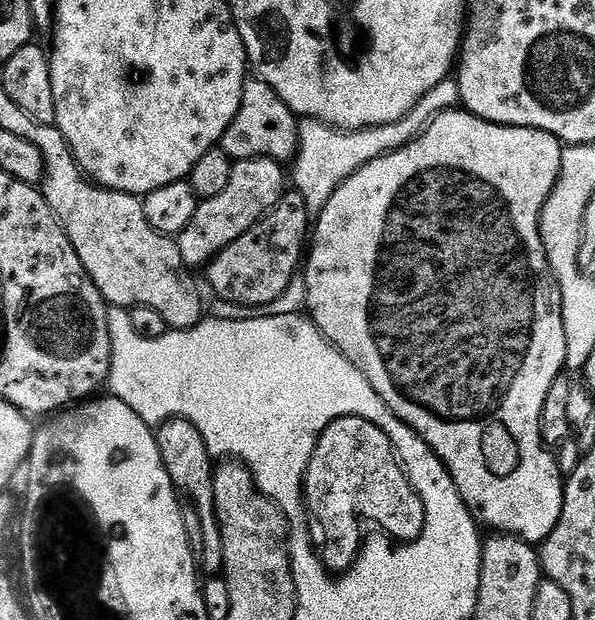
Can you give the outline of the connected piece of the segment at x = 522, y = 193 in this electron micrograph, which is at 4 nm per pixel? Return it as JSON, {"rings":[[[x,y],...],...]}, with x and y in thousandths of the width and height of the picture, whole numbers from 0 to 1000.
{"rings":[[[770,177],[770,181],[748,181],[743,187],[734,187],[721,200],[721,208],[714,215],[686,227],[674,239],[661,245],[639,252],[634,258],[625,258],[617,268],[610,268],[590,287],[578,290],[563,306],[560,318],[550,326],[550,332],[531,350],[529,366],[523,374],[523,398],[516,406],[516,418],[509,426],[509,447],[514,455],[516,468],[516,503],[533,529],[546,540],[548,548],[573,569],[582,574],[588,584],[607,598],[610,610],[644,642],[647,653],[657,660],[674,679],[687,689],[692,697],[701,698],[714,718],[719,719],[733,735],[748,748],[748,755],[758,765],[778,810],[788,818],[788,826],[795,831],[803,847],[815,845],[835,861],[850,865],[874,865],[877,871],[891,874],[908,874],[918,865],[933,855],[939,842],[939,829],[946,823],[946,803],[950,802],[950,784],[946,779],[946,761],[936,750],[936,742],[928,735],[924,724],[909,706],[909,663],[913,648],[919,642],[919,629],[926,629],[926,616],[933,616],[936,606],[945,605],[950,594],[950,579],[953,577],[953,539],[950,537],[950,521],[946,519],[946,500],[943,498],[943,466],[936,461],[936,452],[929,447],[929,437],[923,432],[923,418],[916,408],[916,398],[909,389],[909,340],[916,337],[916,327],[923,323],[929,302],[936,298],[936,284],[943,279],[943,247],[946,234],[943,227],[933,224],[926,216],[913,210],[897,206],[854,206],[849,200],[827,200],[817,194],[795,187],[790,181]]]}

